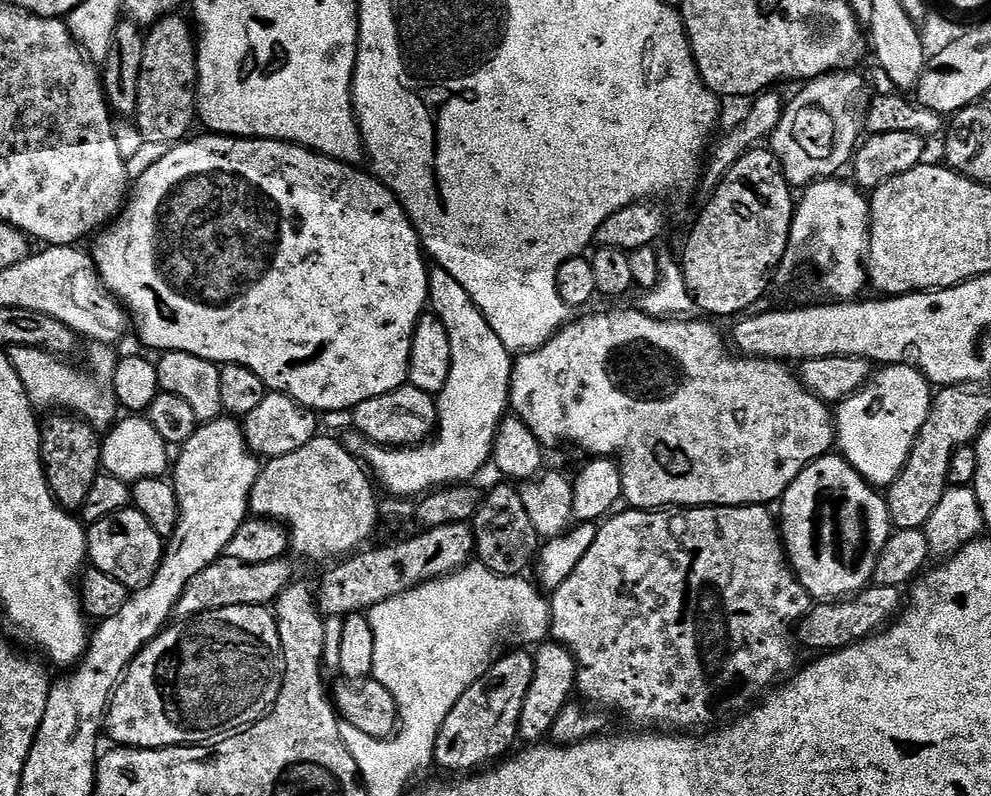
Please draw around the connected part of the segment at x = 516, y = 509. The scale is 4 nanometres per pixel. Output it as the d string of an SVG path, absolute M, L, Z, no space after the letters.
M500 482L489 494L487 492L472 521L472 529L479 563L504 577L523 575L539 553L540 537L531 525L519 489L509 483Z

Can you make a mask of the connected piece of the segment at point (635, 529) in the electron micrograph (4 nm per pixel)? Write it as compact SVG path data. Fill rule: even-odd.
M747 504L741 508L701 506L675 510L627 511L609 515L597 527L594 546L586 550L586 558L582 558L582 562L574 566L574 572L566 578L566 582L562 582L562 586L551 593L551 639L568 648L576 659L578 667L575 691L581 692L588 699L584 700L589 705L611 710L613 713L621 712L632 726L643 726L648 730L704 730L709 726L719 725L725 718L743 713L749 705L759 701L777 681L787 677L797 667L796 652L792 649L794 640L790 633L812 607L813 597L808 595L808 591L801 586L796 573L792 571L777 517L773 513L771 516L769 509L763 504Z

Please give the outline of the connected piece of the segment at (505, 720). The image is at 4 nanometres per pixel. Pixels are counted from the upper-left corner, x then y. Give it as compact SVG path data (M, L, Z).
M508 652L489 664L488 671L446 714L436 739L434 764L448 774L472 774L509 755L512 743L517 743L522 702L534 676L533 653Z

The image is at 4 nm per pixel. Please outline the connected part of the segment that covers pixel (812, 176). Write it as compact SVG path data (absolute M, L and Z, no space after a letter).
M845 70L831 73L827 78L817 78L805 83L804 88L791 101L787 101L781 121L773 130L770 137L770 150L778 158L784 176L789 185L807 186L815 184L817 180L826 180L837 175L840 167L847 165L853 159L858 147L856 140L856 99L864 88L864 80L859 76L859 71Z

